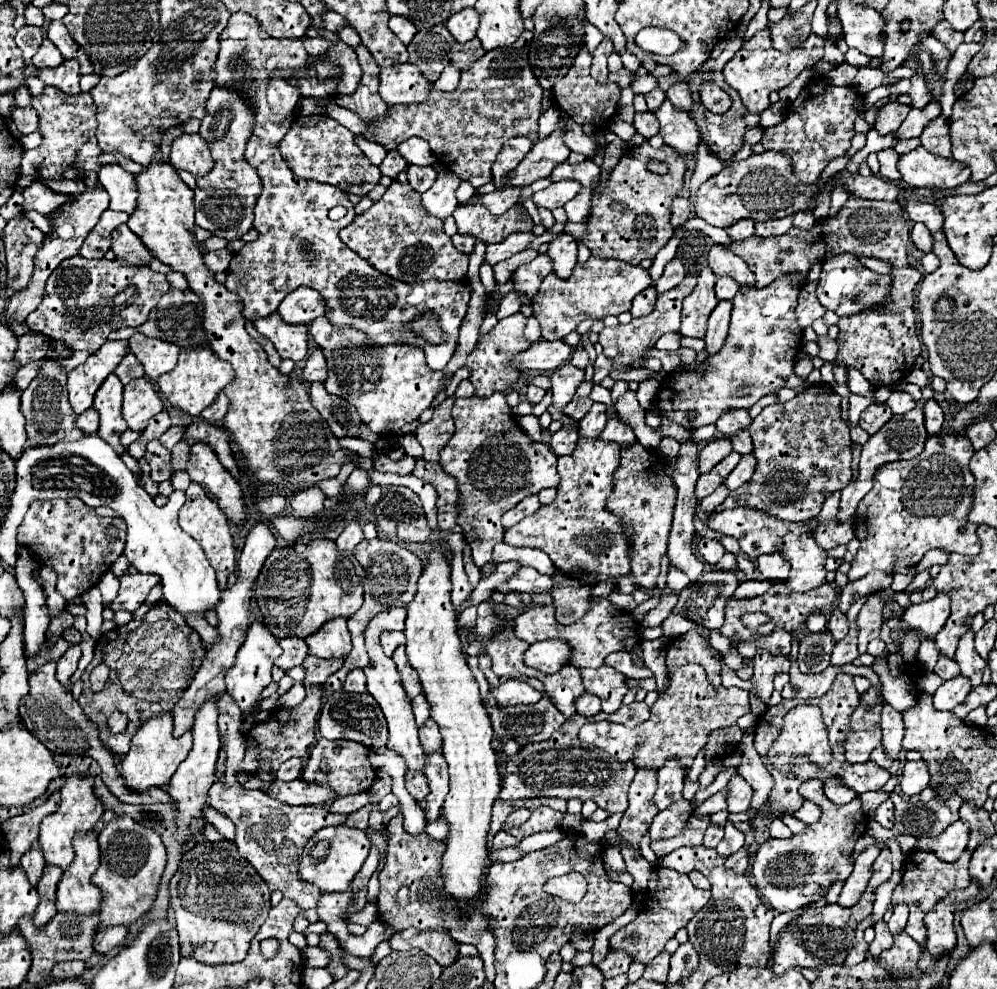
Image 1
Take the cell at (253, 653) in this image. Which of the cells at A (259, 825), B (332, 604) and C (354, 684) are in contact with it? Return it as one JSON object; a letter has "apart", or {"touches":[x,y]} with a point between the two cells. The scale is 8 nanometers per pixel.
{"A":{"touches":[236,703]},"B":{"touches":[269,630]},"C":"apart"}

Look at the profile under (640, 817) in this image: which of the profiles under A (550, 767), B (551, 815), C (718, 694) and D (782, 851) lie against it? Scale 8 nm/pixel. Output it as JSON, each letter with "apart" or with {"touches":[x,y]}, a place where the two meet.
{"A":{"touches":[628,790]},"B":"apart","C":{"touches":[648,767]},"D":"apart"}

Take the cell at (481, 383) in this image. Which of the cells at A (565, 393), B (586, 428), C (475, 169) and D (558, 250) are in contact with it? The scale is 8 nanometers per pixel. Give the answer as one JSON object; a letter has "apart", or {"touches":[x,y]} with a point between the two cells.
{"A":"apart","B":"apart","C":"apart","D":"apart"}

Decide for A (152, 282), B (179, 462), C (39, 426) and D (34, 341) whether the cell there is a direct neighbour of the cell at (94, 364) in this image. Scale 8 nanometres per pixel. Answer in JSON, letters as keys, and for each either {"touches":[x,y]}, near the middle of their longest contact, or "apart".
{"A":{"touches":[99,348]},"B":"apart","C":{"touches":[68,396]},"D":"apart"}

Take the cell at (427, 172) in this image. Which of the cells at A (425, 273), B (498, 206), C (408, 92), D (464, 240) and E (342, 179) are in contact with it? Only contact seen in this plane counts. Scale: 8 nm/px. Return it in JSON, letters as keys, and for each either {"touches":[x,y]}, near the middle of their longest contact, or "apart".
{"A":{"touches":[413,188]},"B":"apart","C":"apart","D":"apart","E":"apart"}

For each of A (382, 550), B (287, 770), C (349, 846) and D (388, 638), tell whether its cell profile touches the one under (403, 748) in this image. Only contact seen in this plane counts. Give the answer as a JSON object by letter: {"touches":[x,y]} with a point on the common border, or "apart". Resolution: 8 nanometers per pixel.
{"A":{"touches":[365,628]},"B":"apart","C":"apart","D":{"touches":[380,641]}}

